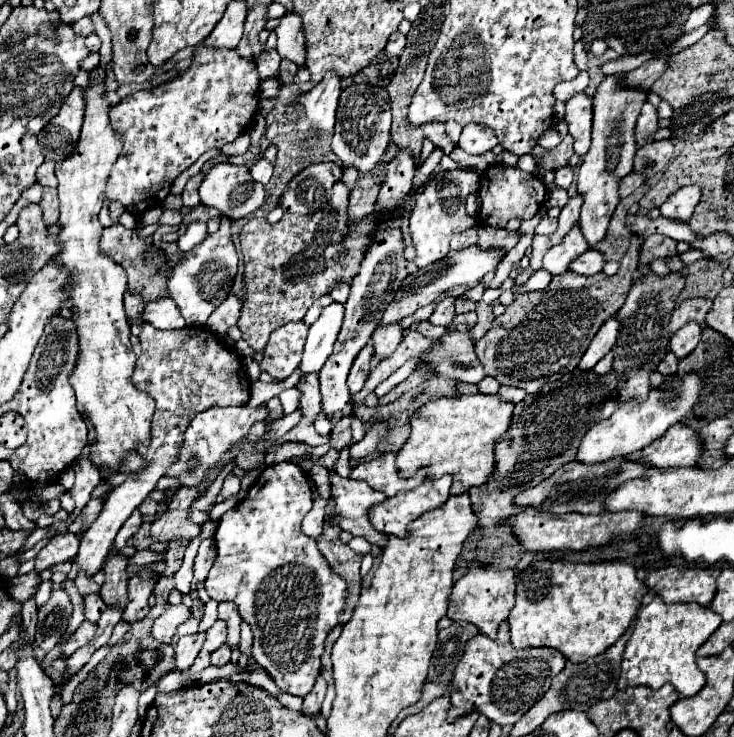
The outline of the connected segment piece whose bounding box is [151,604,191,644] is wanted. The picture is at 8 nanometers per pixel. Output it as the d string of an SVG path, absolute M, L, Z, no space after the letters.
M167 604L165 612L159 618L155 618L155 622L151 626L151 636L155 640L163 642L163 644L169 644L173 634L175 634L175 628L181 622L185 622L189 618L189 614L191 614L189 608L183 606L183 604L177 604L177 606L175 604Z

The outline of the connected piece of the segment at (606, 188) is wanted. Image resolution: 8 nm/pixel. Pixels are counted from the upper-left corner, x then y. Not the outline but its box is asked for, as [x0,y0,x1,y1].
[577,74,647,246]

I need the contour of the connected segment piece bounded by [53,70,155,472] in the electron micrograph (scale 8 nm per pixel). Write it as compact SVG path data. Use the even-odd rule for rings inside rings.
M93 70L89 88L85 90L87 112L81 128L81 138L75 154L63 162L57 162L55 176L59 180L59 234L63 250L53 256L69 272L65 292L73 302L73 316L79 338L79 354L75 370L69 382L77 394L77 410L83 414L89 428L91 460L95 466L109 466L113 472L119 470L121 456L135 450L139 442L149 440L151 416L155 402L149 394L139 392L131 384L135 368L135 354L129 342L129 320L123 310L123 294L127 288L127 274L123 266L101 252L99 210L105 200L105 180L111 172L113 162L121 150L121 140L109 124L109 102L101 98L105 70Z

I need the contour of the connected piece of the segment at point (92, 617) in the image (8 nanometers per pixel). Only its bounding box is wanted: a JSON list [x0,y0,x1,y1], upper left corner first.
[85,594,107,622]

